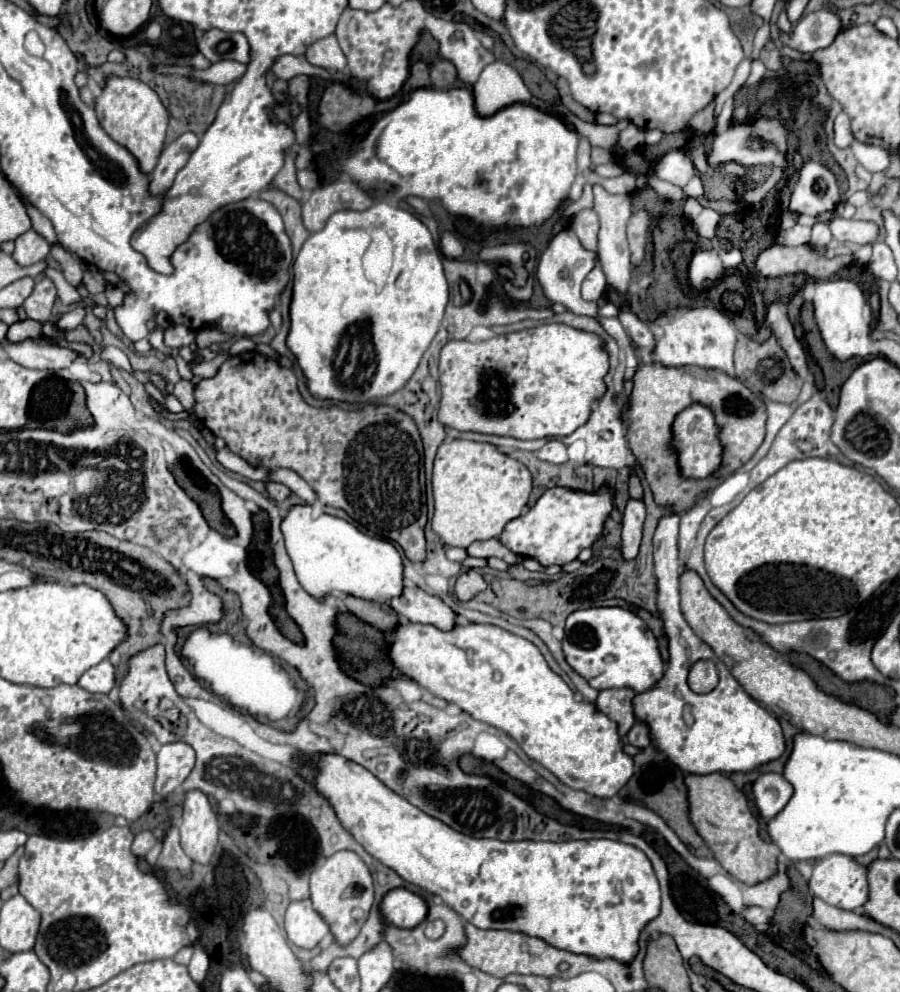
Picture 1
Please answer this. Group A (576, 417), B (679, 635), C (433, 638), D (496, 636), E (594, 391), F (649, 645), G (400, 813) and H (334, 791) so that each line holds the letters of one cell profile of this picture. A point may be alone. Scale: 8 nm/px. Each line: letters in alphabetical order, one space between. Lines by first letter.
A E
B
C D
F
G H

